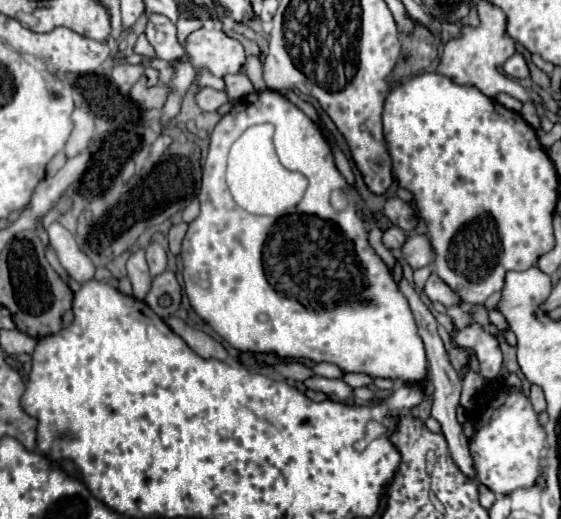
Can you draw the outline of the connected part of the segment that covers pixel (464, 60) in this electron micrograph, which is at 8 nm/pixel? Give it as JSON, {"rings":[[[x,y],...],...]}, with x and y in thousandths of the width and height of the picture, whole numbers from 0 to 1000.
{"rings":[[[831,50],[831,54],[824,54],[824,73],[820,77],[806,77],[791,89],[781,135],[820,166],[852,170],[870,189],[884,189],[888,181],[898,177],[898,181],[909,181],[913,189],[920,189],[927,197],[945,197],[948,189],[945,189],[941,173],[934,173],[913,150],[902,150],[898,143],[888,143],[888,135],[884,135],[884,123],[898,123],[916,100],[920,100],[916,96],[916,77],[906,73],[898,62],[873,58],[873,54],[863,54],[863,50],[852,50],[852,54]]]}

